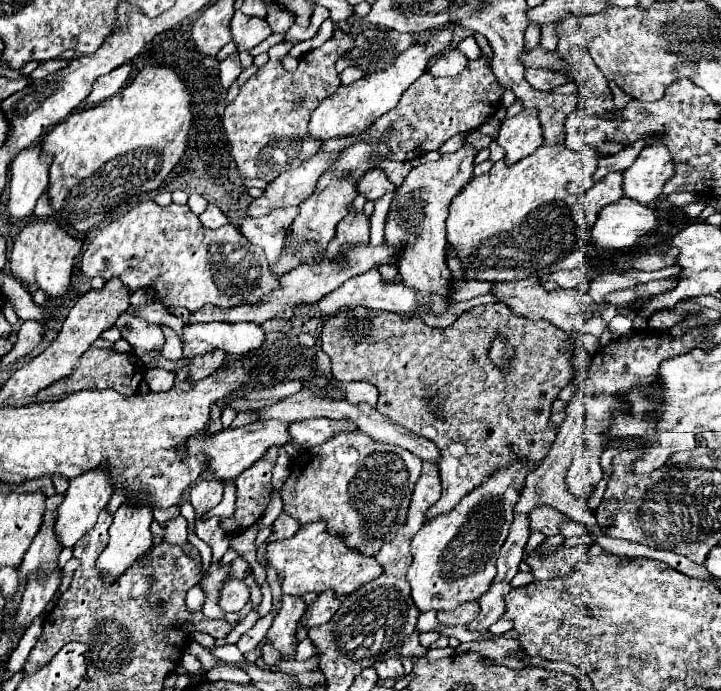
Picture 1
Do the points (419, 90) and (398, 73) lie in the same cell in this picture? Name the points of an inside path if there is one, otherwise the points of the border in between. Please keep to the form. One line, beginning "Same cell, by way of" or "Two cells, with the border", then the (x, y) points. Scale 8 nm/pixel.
Two cells, with the border (358, 138), (366, 133), (377, 118), (380, 118), (383, 114), (397, 106), (407, 88), (419, 76), (426, 73)

